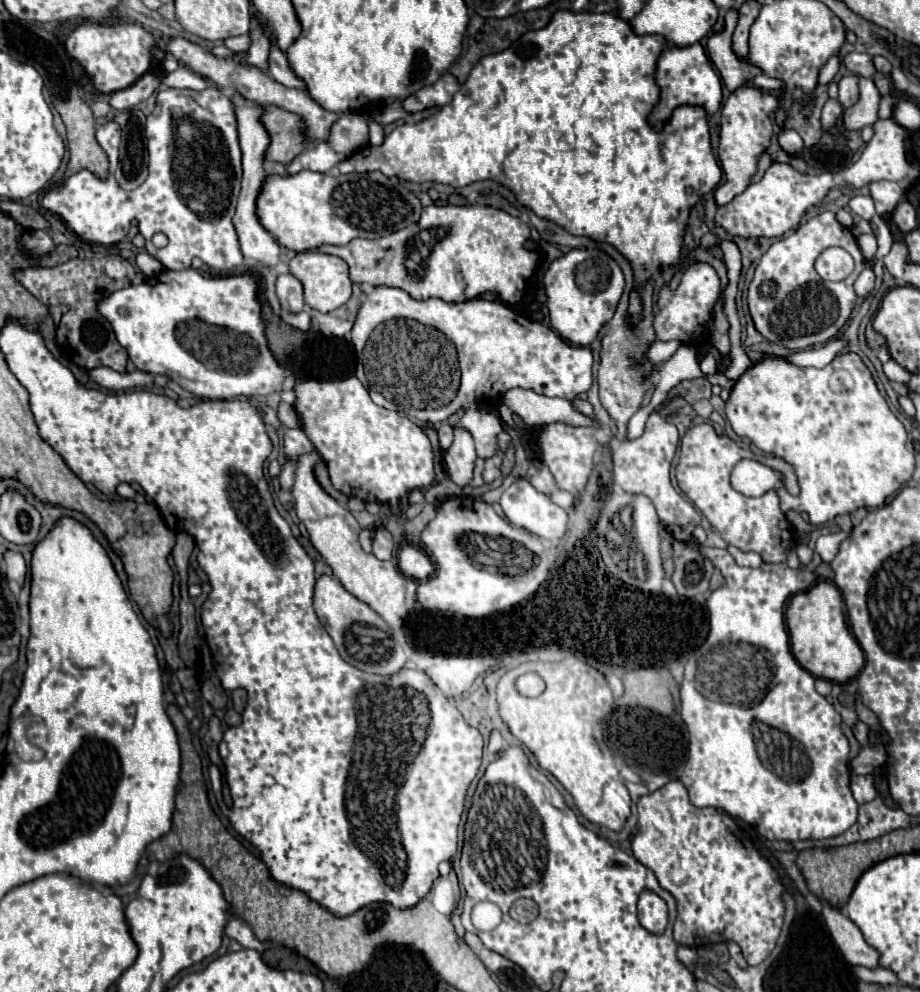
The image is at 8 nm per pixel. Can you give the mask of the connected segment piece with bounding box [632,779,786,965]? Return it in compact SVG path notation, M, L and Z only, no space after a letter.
M670 779L664 787L656 789L654 793L648 793L644 797L640 797L640 801L636 803L638 807L638 833L632 837L632 851L634 851L634 857L646 865L648 869L654 871L658 883L662 889L666 889L668 893L672 893L672 897L676 899L676 905L678 905L678 917L674 921L674 939L678 945L684 945L684 947L700 947L700 945L706 945L706 943L728 943L728 941L734 941L740 945L742 949L742 955L744 959L748 961L748 965L760 965L770 953L772 953L772 947L776 947L776 939L780 937L780 927L784 923L784 901L782 901L782 895L786 891L778 871L772 867L772 863L754 847L752 839L736 825L736 821L726 815L726 813L718 813L714 807L710 809L698 809L690 803L688 799L688 789L684 787L684 783L680 779Z

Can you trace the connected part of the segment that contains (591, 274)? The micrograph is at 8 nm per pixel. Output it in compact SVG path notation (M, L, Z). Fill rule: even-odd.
M572 249L564 257L552 261L548 265L548 269L544 273L544 289L546 289L546 295L548 295L548 309L550 309L552 329L558 331L564 339L586 347L598 337L598 331L602 329L602 325L612 319L612 315L616 311L616 305L618 305L618 301L622 297L622 291L624 291L624 275L622 275L620 267L616 265L616 261L612 257L608 257L606 253L602 253L598 249ZM576 267L578 267L578 271L584 271L582 273L582 277L584 277L582 287L576 285Z

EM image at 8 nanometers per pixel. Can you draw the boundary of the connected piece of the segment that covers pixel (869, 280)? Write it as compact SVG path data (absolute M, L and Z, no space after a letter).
M866 265L866 269L860 273L860 277L854 283L854 289L858 297L866 297L874 289L874 271L870 265Z

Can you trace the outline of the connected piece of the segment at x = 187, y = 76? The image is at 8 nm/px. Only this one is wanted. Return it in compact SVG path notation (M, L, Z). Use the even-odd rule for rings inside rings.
M178 67L176 71L168 73L162 83L166 87L176 87L176 89L192 89L192 91L202 91L208 87L208 81L192 71L188 71L186 67Z

